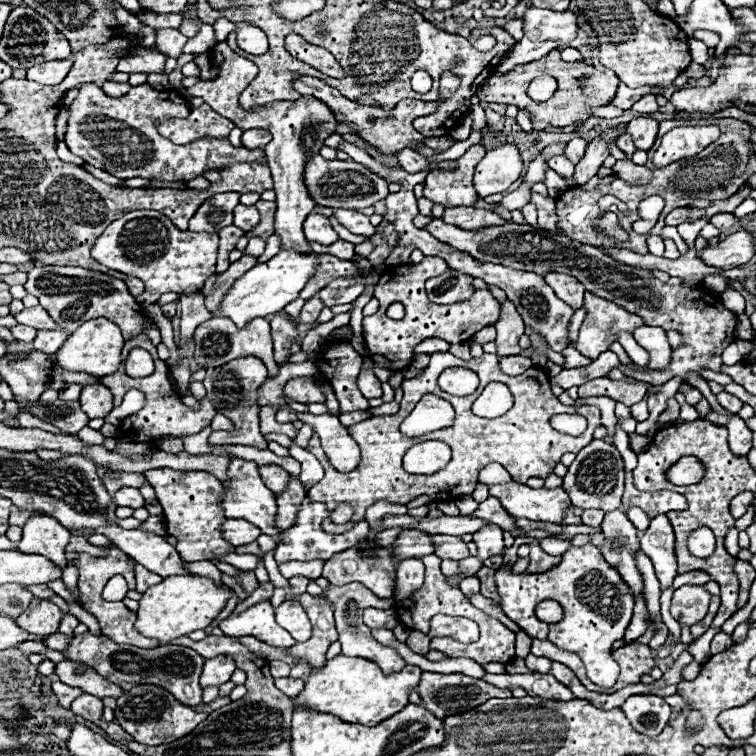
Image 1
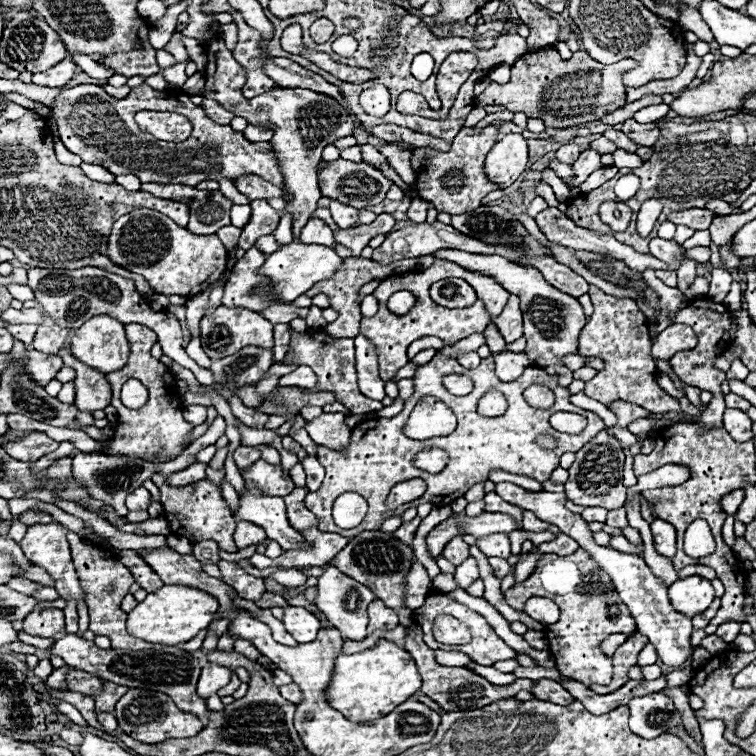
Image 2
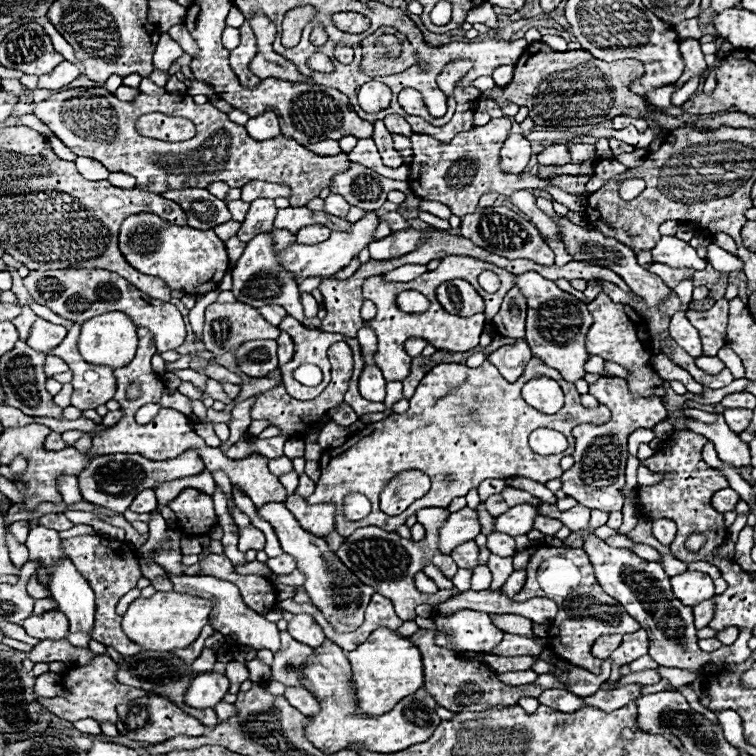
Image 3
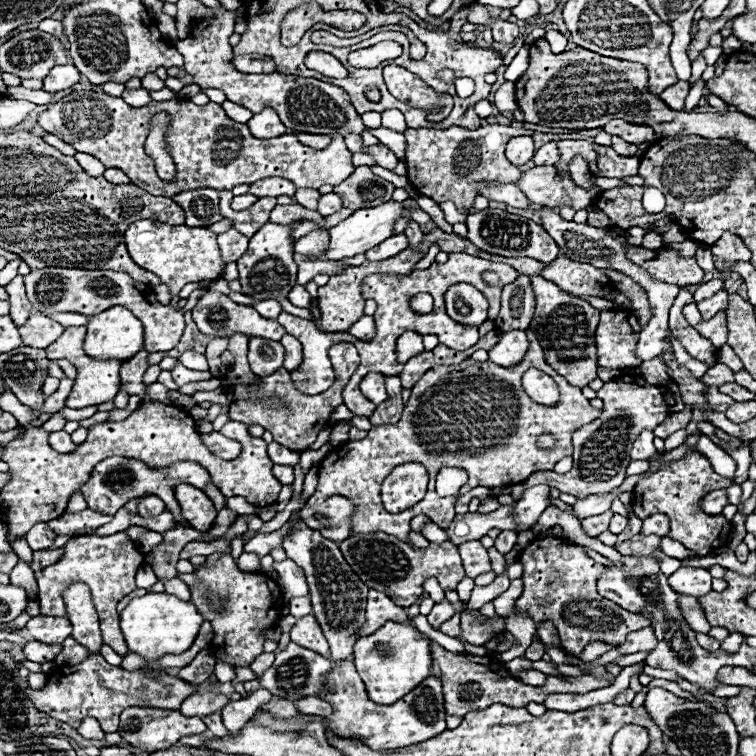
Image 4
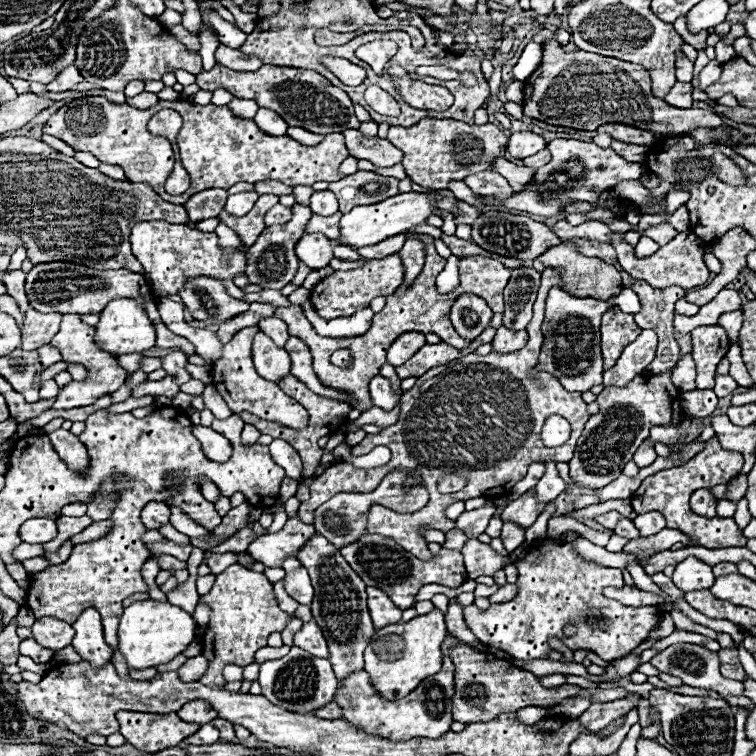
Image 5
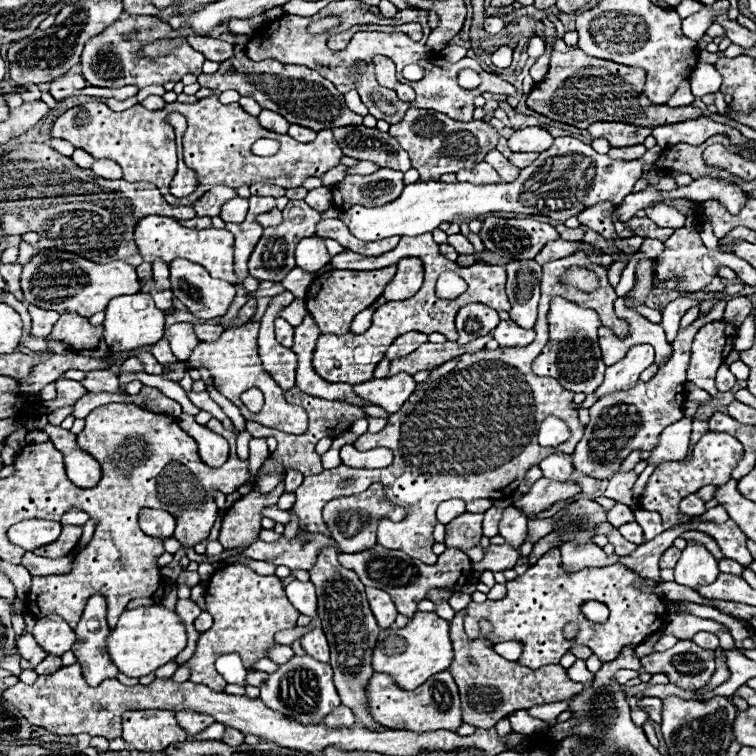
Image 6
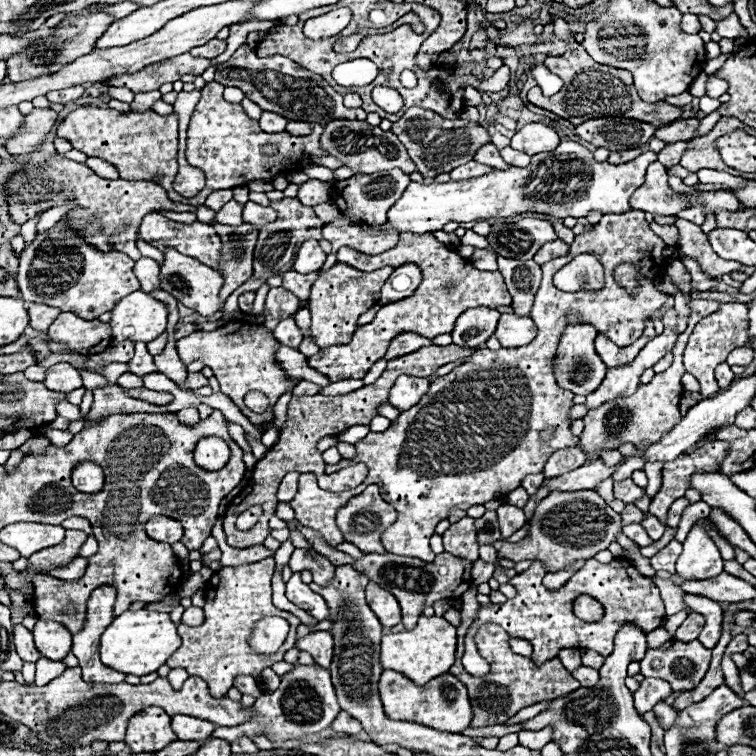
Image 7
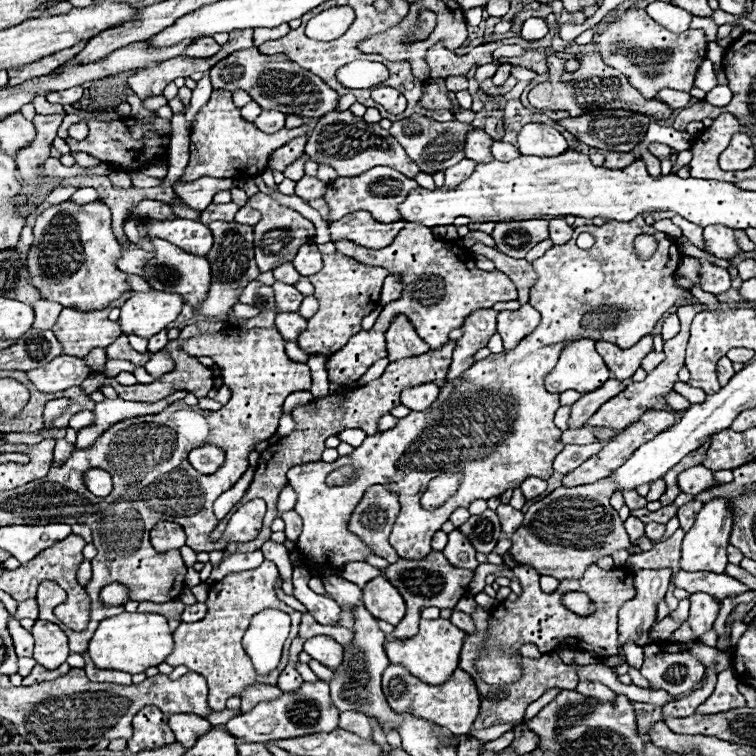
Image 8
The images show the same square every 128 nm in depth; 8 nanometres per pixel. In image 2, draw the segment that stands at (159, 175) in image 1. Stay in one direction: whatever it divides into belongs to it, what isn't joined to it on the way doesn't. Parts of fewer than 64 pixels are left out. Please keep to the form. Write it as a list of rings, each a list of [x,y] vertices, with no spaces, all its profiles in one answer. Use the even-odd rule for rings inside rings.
[[[78,84],[74,88],[62,90],[54,98],[54,106],[50,106],[50,110],[52,118],[58,124],[58,134],[64,146],[72,154],[78,154],[84,162],[100,164],[114,176],[136,174],[140,182],[196,186],[202,180],[236,180],[244,174],[256,174],[284,190],[284,176],[280,172],[272,142],[254,144],[246,140],[242,132],[234,132],[230,126],[212,122],[202,106],[192,104],[190,96],[184,92],[156,92],[150,86],[142,84],[138,88],[132,88],[126,98],[116,100],[100,86]],[[148,102],[150,110],[180,112],[188,118],[194,126],[192,136],[182,144],[174,144],[140,132],[134,122],[134,114],[140,110],[148,110]]]

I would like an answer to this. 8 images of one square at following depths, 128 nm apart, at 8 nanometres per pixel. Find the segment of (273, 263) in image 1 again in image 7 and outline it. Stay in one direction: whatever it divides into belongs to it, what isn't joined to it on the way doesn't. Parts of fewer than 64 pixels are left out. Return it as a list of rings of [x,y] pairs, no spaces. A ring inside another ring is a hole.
[[[562,140],[554,152],[536,154],[526,168],[510,166],[508,170],[492,170],[484,176],[444,182],[418,184],[410,182],[402,198],[390,208],[388,222],[382,228],[396,228],[398,232],[434,232],[448,222],[478,222],[488,218],[508,218],[514,214],[536,212],[556,218],[584,218],[592,210],[604,214],[630,212],[630,198],[645,180],[647,166],[657,159],[657,153],[646,151],[636,160],[614,166],[596,162],[592,152],[574,140]],[[556,178],[570,178],[564,192],[556,192]]]

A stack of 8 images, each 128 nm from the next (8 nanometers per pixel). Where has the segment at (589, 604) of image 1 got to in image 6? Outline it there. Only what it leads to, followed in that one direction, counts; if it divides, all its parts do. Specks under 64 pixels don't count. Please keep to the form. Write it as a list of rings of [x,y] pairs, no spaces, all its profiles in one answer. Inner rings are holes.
[[[552,548],[522,576],[516,576],[514,580],[508,582],[506,598],[486,600],[482,604],[470,602],[466,608],[468,614],[464,618],[464,628],[468,638],[470,640],[478,638],[478,630],[480,630],[478,622],[488,620],[494,628],[490,640],[522,642],[524,652],[518,662],[536,670],[546,664],[558,664],[572,644],[588,646],[602,662],[610,662],[618,656],[618,652],[622,652],[626,644],[638,646],[644,638],[661,629],[667,613],[665,602],[652,592],[642,592],[634,588],[635,581],[656,586],[657,583],[653,580],[640,577],[634,570],[618,562],[602,568],[582,568],[580,572],[574,574],[562,572],[560,564],[562,564],[560,550]],[[588,600],[598,600],[610,608],[610,618],[604,624],[590,622],[582,616],[580,606]],[[568,622],[580,626],[574,640],[564,638],[564,626]]]

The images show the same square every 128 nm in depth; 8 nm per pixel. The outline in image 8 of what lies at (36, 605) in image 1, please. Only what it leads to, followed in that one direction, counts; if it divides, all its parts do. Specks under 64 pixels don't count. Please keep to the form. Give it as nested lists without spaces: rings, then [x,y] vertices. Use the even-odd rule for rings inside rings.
[[[36,620],[32,626],[32,636],[36,640],[34,646],[34,660],[44,666],[46,670],[58,668],[62,662],[66,662],[68,656],[68,640],[66,634],[48,620]]]

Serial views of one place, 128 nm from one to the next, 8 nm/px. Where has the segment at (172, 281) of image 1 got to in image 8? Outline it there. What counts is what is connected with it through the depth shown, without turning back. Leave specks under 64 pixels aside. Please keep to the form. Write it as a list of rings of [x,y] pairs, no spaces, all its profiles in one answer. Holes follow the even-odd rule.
[[[176,218],[176,220],[154,222],[148,226],[148,236],[170,240],[178,248],[194,252],[196,256],[206,256],[206,252],[212,248],[212,232],[200,220]]]

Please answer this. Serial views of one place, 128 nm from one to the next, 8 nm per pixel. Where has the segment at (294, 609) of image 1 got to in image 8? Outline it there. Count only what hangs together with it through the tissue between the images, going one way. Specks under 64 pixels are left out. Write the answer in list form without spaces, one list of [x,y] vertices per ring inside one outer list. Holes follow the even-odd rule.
[[[314,636],[304,642],[304,652],[308,652],[314,660],[322,662],[324,666],[336,670],[342,666],[344,660],[344,648],[330,636]]]

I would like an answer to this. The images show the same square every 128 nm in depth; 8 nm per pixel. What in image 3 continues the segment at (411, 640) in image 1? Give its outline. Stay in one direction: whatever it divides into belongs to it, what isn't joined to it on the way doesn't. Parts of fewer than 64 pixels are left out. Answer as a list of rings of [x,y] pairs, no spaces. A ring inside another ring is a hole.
[[[418,630],[416,634],[412,634],[410,638],[414,640],[414,644],[418,644],[422,658],[424,658],[424,686],[430,694],[434,694],[434,698],[438,700],[440,706],[452,710],[452,712],[470,712],[470,710],[486,710],[492,706],[510,706],[510,704],[518,704],[518,700],[522,697],[538,698],[538,696],[546,689],[559,688],[566,689],[566,684],[562,684],[553,674],[540,674],[535,684],[526,684],[522,686],[508,686],[497,679],[493,672],[484,671],[473,664],[469,660],[463,660],[454,656],[452,650],[436,646],[434,644],[434,630]]]

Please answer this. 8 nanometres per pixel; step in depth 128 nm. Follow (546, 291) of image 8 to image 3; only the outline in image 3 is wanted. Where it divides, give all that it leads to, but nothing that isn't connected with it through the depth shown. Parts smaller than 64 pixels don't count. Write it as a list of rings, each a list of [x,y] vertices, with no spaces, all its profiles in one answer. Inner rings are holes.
[[[538,358],[528,362],[524,374],[516,382],[506,382],[498,368],[488,360],[478,368],[468,368],[466,364],[438,364],[420,380],[414,396],[410,398],[408,412],[392,414],[380,422],[368,424],[362,432],[351,435],[340,448],[324,450],[320,458],[320,480],[316,484],[316,492],[306,500],[310,504],[330,500],[340,508],[344,496],[352,492],[364,494],[372,502],[370,514],[354,522],[340,514],[336,518],[338,534],[350,536],[356,528],[364,526],[378,526],[386,532],[396,532],[402,524],[406,524],[406,518],[418,510],[430,506],[448,508],[452,498],[468,494],[468,490],[478,488],[488,478],[526,476],[542,484],[552,478],[560,478],[560,460],[574,452],[572,428],[586,422],[604,424],[608,418],[610,410],[606,406],[584,408],[580,404],[576,386],[562,380],[554,368],[546,366]],[[538,376],[554,378],[562,386],[566,402],[560,412],[542,414],[522,400],[522,384]],[[536,428],[552,428],[562,432],[570,446],[554,456],[534,454],[528,446],[528,436]],[[402,468],[422,468],[422,472],[430,476],[432,488],[428,496],[410,504],[410,508],[406,508],[402,514],[388,516],[380,510],[378,496],[386,482],[390,482],[390,476],[402,472]],[[446,474],[454,478],[450,484],[444,482]]]

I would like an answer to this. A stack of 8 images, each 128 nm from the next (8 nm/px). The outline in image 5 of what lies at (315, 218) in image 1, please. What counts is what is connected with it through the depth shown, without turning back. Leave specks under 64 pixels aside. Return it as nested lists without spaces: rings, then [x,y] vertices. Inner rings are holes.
[[[304,234],[296,244],[296,256],[302,264],[306,264],[312,270],[320,270],[330,264],[332,256],[332,242],[326,240],[326,236],[318,234]]]

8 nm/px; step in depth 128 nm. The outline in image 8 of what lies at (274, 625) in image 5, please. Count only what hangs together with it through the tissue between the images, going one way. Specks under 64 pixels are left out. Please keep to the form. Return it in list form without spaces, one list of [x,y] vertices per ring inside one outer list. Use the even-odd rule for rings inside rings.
[[[266,560],[262,566],[258,566],[254,570],[232,572],[232,574],[224,576],[208,592],[206,618],[200,622],[194,622],[194,624],[180,622],[180,626],[174,632],[174,652],[170,656],[166,656],[166,662],[170,666],[186,666],[190,672],[202,674],[208,680],[208,688],[210,688],[208,708],[214,712],[222,712],[228,698],[242,696],[244,688],[256,684],[260,678],[260,676],[256,676],[256,672],[252,668],[250,656],[242,648],[242,636],[248,630],[252,616],[256,616],[258,612],[274,608],[274,610],[282,610],[292,616],[292,634],[288,636],[288,640],[284,644],[282,660],[280,660],[278,668],[274,672],[270,672],[270,676],[264,676],[264,684],[276,686],[280,672],[288,664],[288,648],[290,648],[290,642],[298,636],[298,626],[302,622],[302,614],[292,610],[290,606],[286,606],[282,600],[278,600],[278,596],[276,596],[278,578],[280,578],[278,568],[270,560]]]

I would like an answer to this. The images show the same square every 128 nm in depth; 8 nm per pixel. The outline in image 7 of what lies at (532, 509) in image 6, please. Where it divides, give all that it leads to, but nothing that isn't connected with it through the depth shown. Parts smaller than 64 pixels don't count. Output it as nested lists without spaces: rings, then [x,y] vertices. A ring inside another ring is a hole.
[[[602,458],[590,460],[586,464],[582,464],[580,468],[566,472],[564,476],[552,478],[548,482],[550,490],[560,490],[560,492],[576,492],[576,490],[592,490],[596,488],[596,484],[600,484],[602,480],[610,478],[616,472],[616,468],[608,468]]]

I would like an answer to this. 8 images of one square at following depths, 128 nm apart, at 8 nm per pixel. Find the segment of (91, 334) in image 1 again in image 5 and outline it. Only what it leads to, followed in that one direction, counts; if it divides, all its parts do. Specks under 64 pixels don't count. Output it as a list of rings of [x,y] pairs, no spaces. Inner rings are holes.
[[[118,298],[118,300],[108,302],[108,306],[102,310],[100,322],[96,324],[94,342],[102,350],[106,350],[114,356],[130,354],[130,352],[144,352],[156,344],[156,330],[154,330],[154,324],[150,322],[150,318],[146,316],[142,302],[138,302],[136,298]]]

